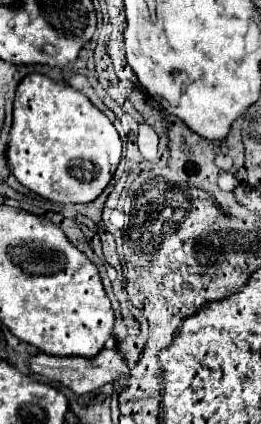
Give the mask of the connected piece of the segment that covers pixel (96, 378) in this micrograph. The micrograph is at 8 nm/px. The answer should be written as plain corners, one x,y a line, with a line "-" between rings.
104,348
94,358
84,358
84,356
48,356
48,354
40,352
40,354
32,356
32,358
28,358
28,368
34,374
40,374
40,376
44,376
48,380
56,380
56,382
68,386
76,394
88,394
88,392
94,392
94,390
102,388
104,384
112,384
114,380
130,376
130,368
126,364
126,356
118,348

